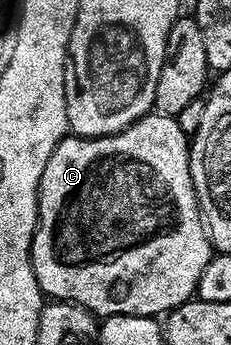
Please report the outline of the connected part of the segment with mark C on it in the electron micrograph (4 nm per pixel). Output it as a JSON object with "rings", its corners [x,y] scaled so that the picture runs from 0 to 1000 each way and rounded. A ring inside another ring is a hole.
{"rings":[[[675,322],[567,354],[550,371],[494,386],[485,397],[290,391],[247,417],[238,438],[221,438],[221,461],[203,461],[203,484],[186,484],[186,519],[169,519],[160,667],[143,675],[143,701],[126,730],[152,809],[199,864],[351,884],[424,922],[450,925],[498,913],[680,919],[775,890],[848,852],[861,797],[879,797],[879,774],[896,774],[905,748],[926,742],[931,725],[905,696],[905,667],[887,649],[887,632],[870,626],[870,603],[827,519],[823,417],[823,400],[792,380],[792,368],[775,368],[762,339],[727,339]]]}

